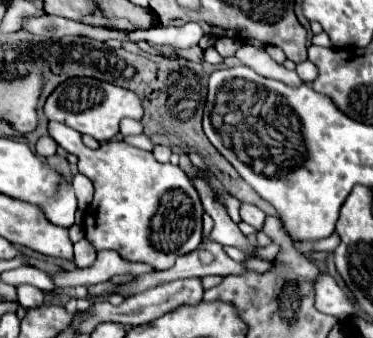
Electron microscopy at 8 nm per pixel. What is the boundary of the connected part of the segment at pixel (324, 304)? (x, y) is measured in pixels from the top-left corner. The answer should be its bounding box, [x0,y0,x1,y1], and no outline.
[315,274,357,322]

